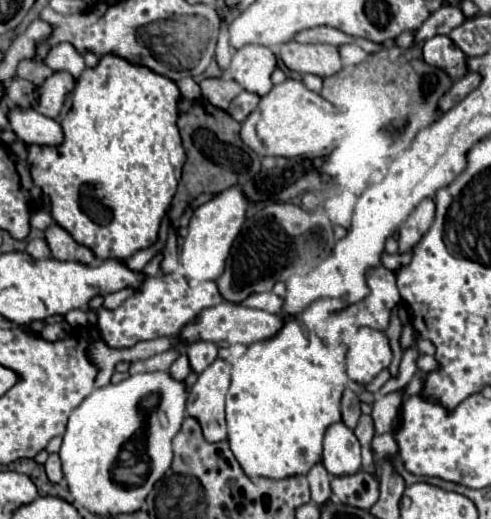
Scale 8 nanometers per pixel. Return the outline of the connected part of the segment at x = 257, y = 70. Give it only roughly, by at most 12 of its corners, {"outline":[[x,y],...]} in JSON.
{"outline":[[247,44],[233,54],[229,74],[259,96],[271,90],[275,54]]}

